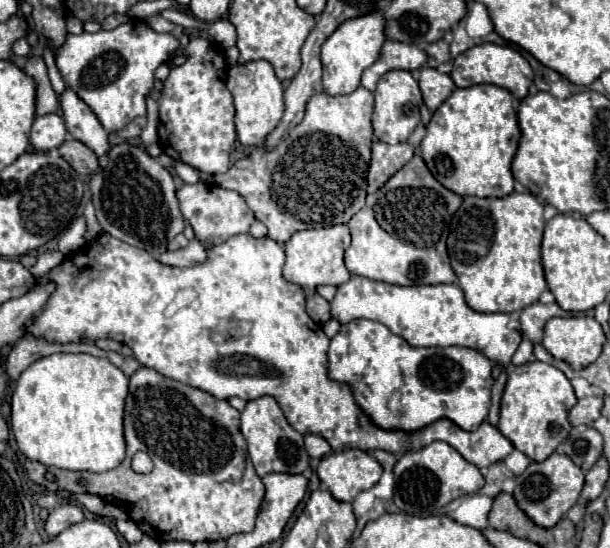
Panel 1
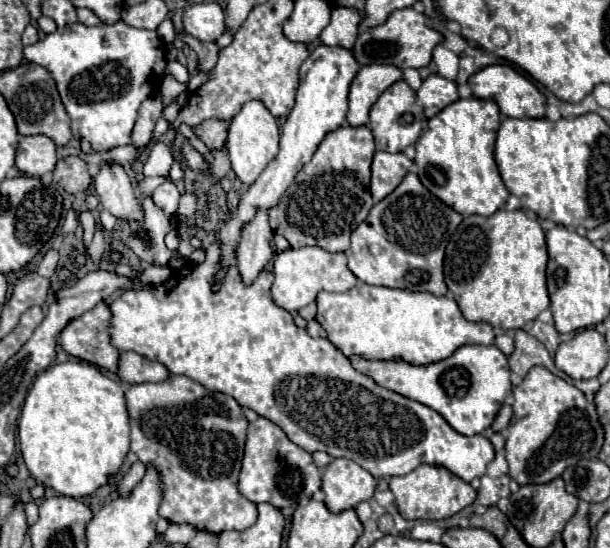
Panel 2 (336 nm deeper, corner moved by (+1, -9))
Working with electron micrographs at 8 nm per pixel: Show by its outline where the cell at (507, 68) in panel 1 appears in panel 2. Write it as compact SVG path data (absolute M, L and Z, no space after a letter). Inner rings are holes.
M488 65L476 71L468 79L468 85L474 97L496 101L500 107L500 113L504 113L506 117L544 117L546 115L544 95L538 91L538 87L532 81L528 81L522 73L518 73L510 65Z

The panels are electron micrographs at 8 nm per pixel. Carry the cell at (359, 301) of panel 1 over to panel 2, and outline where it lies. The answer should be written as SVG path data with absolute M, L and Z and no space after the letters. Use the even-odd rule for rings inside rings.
M358 283L346 293L322 291L318 295L316 321L346 357L354 353L366 359L400 357L412 365L442 361L464 345L492 345L496 337L492 325L466 321L452 297L374 287L368 283Z

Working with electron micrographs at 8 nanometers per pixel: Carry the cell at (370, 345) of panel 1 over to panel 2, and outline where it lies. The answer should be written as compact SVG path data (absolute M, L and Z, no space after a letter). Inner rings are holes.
M464 345L448 359L430 365L412 365L402 359L372 361L362 355L352 355L350 363L356 371L374 379L380 387L438 411L462 435L478 435L488 429L512 389L508 359L496 345Z

